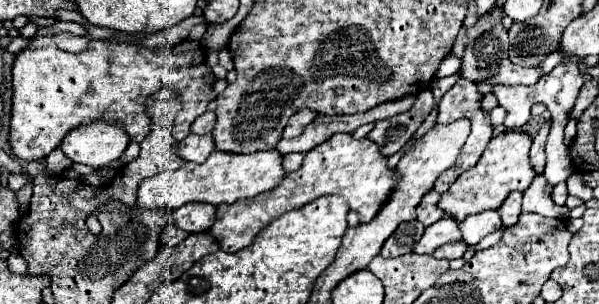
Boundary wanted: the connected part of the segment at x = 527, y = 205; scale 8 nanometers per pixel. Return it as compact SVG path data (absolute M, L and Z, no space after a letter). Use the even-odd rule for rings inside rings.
M534 179L532 187L524 193L524 201L522 201L522 209L524 211L534 211L540 213L544 217L554 217L554 219L568 219L570 211L566 207L556 207L552 203L552 199L548 197L548 193L538 193L544 189L538 189L538 185L546 185L546 179Z

